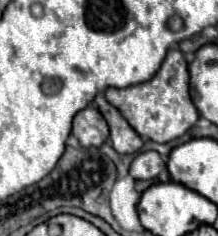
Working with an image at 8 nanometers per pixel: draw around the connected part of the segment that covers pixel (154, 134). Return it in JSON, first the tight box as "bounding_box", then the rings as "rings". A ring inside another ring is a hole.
{"bounding_box":[105,48,199,142],"rings":[[[171,48],[167,52],[159,72],[151,80],[127,88],[107,88],[105,98],[123,114],[123,118],[139,136],[153,142],[171,142],[183,136],[199,118],[199,112],[189,94],[187,60],[179,48]]]}

